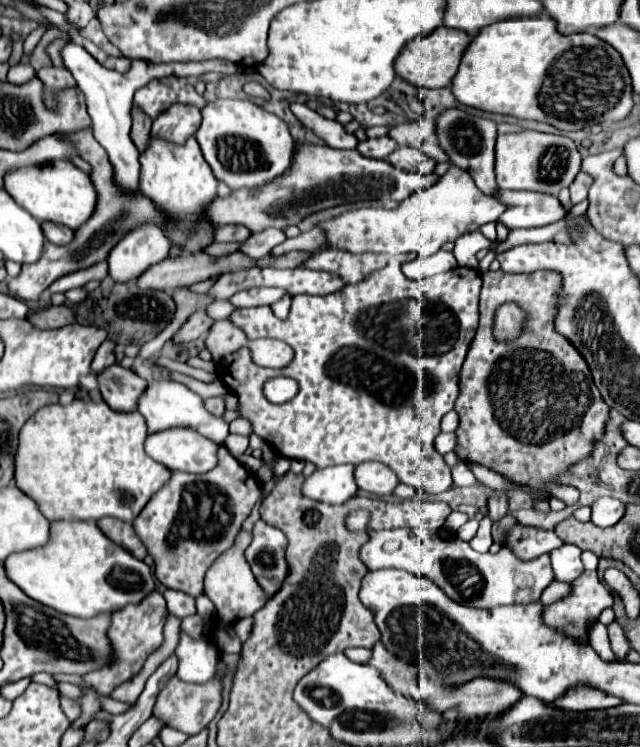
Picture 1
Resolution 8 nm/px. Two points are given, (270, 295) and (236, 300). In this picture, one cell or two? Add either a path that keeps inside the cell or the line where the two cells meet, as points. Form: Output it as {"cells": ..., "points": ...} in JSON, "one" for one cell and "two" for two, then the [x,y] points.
{"cells":"one","points":[[253,300]]}

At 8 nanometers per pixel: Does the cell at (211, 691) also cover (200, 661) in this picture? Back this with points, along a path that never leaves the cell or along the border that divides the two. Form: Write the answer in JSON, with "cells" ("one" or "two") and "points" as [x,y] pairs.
{"cells":"two","points":[[176,675],[179,679],[182,679],[184,682],[198,684],[209,682],[214,677],[216,666],[220,656]]}

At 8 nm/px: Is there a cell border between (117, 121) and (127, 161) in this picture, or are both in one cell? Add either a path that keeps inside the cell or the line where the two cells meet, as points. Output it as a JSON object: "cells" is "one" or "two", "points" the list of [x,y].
{"cells":"one","points":[[122,140]]}

